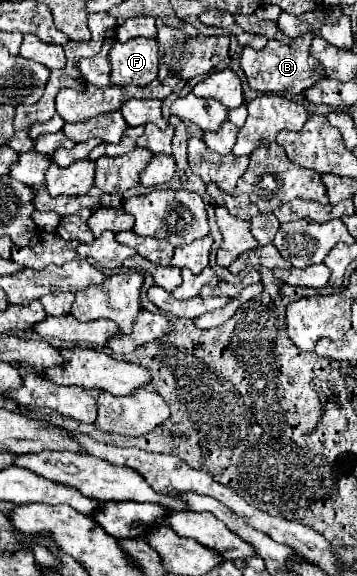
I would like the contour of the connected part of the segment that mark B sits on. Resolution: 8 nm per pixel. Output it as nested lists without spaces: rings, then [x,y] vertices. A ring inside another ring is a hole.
[[[312,34],[298,36],[290,40],[290,44],[280,44],[278,40],[270,40],[266,48],[260,52],[252,48],[244,48],[240,64],[246,74],[246,80],[252,90],[264,92],[264,94],[282,94],[282,96],[300,96],[304,90],[314,86],[320,78],[324,78],[324,68],[312,60],[308,48],[312,42]]]

